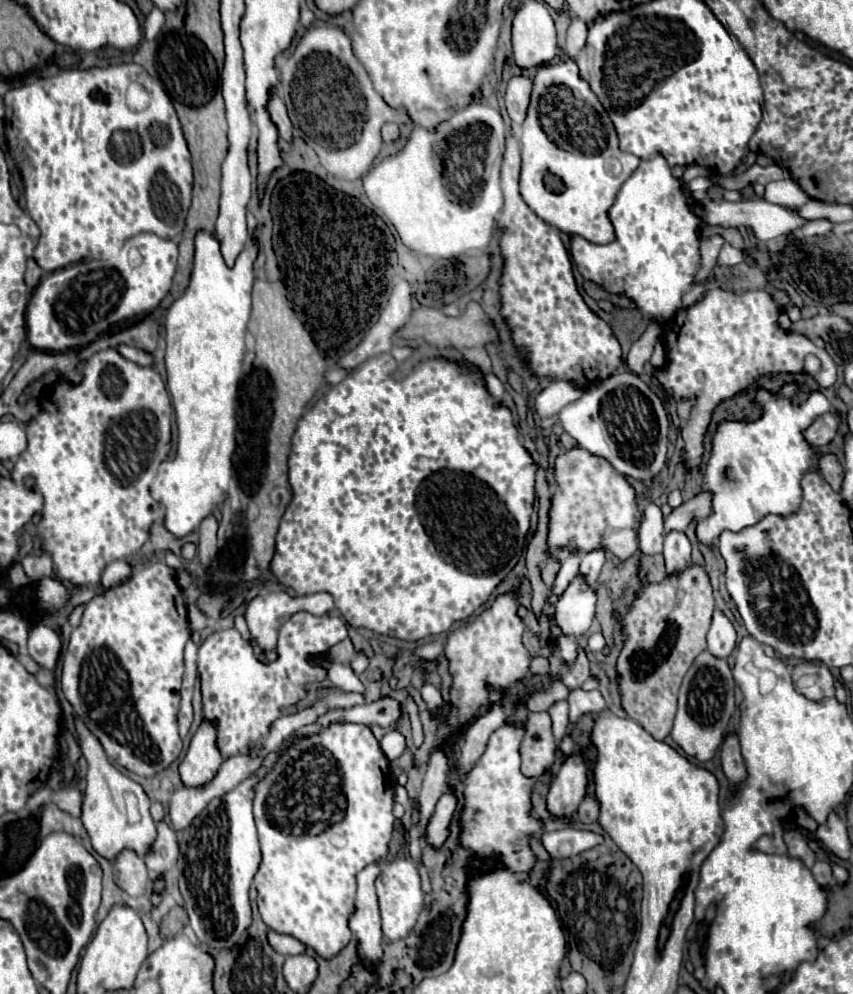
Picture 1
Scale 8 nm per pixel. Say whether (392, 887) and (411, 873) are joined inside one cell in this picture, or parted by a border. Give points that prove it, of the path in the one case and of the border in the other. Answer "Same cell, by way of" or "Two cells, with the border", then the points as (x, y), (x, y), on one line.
Same cell, by way of (407, 895)

